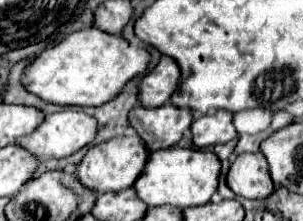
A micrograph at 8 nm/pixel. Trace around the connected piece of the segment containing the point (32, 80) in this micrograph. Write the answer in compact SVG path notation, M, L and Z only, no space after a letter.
M95 26L67 34L57 46L43 50L23 72L21 84L27 92L59 106L101 106L115 98L125 82L143 74L149 64L149 52L143 46L129 44L123 36L107 34Z

